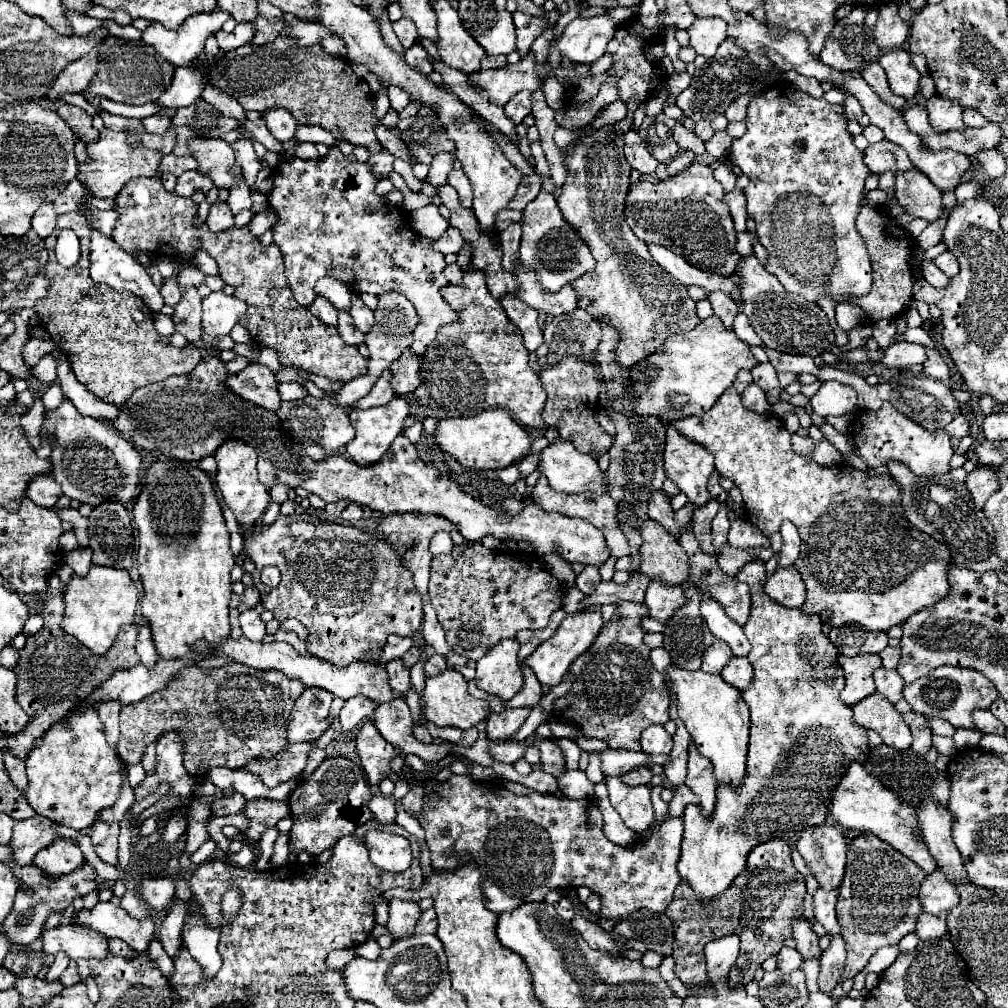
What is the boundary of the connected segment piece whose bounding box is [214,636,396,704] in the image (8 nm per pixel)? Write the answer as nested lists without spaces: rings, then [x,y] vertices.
[[[244,636],[240,640],[232,640],[232,638],[224,638],[222,644],[216,648],[214,652],[216,656],[228,656],[234,662],[240,662],[248,668],[258,668],[258,670],[278,670],[288,678],[296,678],[300,680],[304,686],[318,686],[324,688],[328,692],[332,692],[334,696],[348,700],[354,696],[366,696],[372,702],[380,704],[384,700],[392,700],[396,698],[396,692],[390,688],[388,684],[388,674],[384,672],[382,664],[364,664],[364,662],[356,662],[356,664],[348,664],[344,668],[330,664],[326,660],[314,658],[310,654],[298,654],[298,650],[294,650],[288,642],[252,642],[246,640]]]

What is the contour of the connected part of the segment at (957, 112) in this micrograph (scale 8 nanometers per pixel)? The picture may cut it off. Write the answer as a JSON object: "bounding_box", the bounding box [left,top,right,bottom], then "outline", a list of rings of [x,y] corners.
{"bounding_box":[926,96,964,132],"outline":[[[932,96],[926,100],[928,110],[928,122],[936,132],[948,132],[948,130],[964,130],[962,122],[962,106],[958,100],[946,100],[942,96]]]}

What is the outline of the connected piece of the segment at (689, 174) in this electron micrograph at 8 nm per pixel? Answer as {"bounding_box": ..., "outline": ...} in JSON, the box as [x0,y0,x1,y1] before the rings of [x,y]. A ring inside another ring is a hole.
{"bounding_box":[624,162,740,276],"outline":[[[694,162],[676,176],[662,182],[632,182],[624,204],[624,216],[640,240],[670,248],[700,270],[732,276],[740,254],[736,252],[734,242],[734,222],[722,198],[722,184],[714,180],[712,170],[706,164]]]}

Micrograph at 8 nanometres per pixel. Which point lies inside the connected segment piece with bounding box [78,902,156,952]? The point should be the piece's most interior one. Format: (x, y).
(114, 922)

